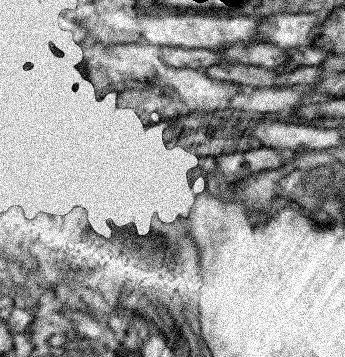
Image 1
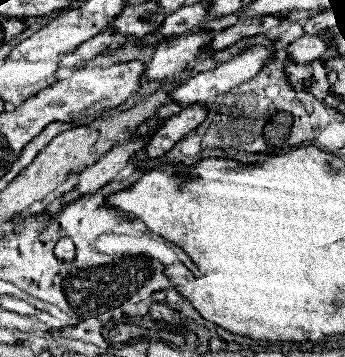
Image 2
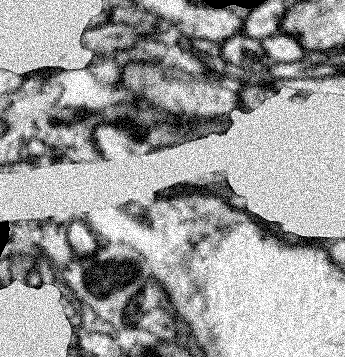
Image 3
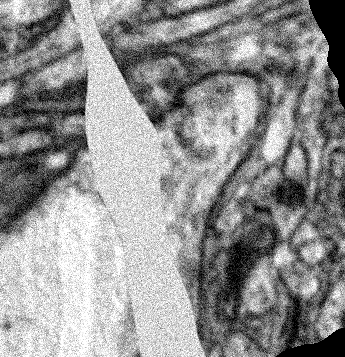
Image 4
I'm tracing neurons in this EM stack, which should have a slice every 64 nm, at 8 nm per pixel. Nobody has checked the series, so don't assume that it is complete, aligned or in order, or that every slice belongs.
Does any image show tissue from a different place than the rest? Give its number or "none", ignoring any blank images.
none

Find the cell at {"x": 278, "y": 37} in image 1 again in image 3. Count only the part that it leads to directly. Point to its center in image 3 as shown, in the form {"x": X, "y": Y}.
{"x": 261, "y": 22}

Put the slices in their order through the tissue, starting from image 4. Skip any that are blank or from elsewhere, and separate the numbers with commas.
4, 3, 2, 1

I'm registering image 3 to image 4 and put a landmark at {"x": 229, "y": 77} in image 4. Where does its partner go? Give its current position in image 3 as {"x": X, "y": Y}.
{"x": 108, "y": 114}

